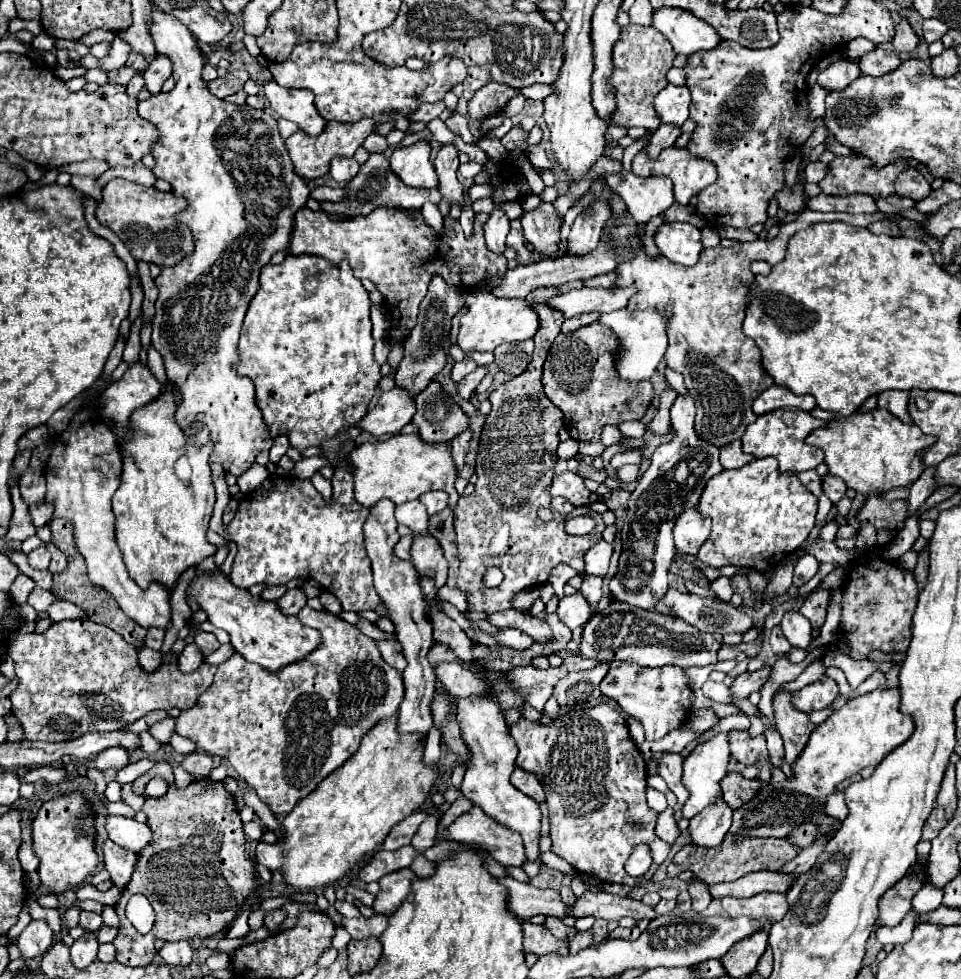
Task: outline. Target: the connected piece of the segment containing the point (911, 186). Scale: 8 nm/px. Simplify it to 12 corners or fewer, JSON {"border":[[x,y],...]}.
{"border":[[906,170],[896,180],[896,194],[918,202],[930,184],[918,170]]}

